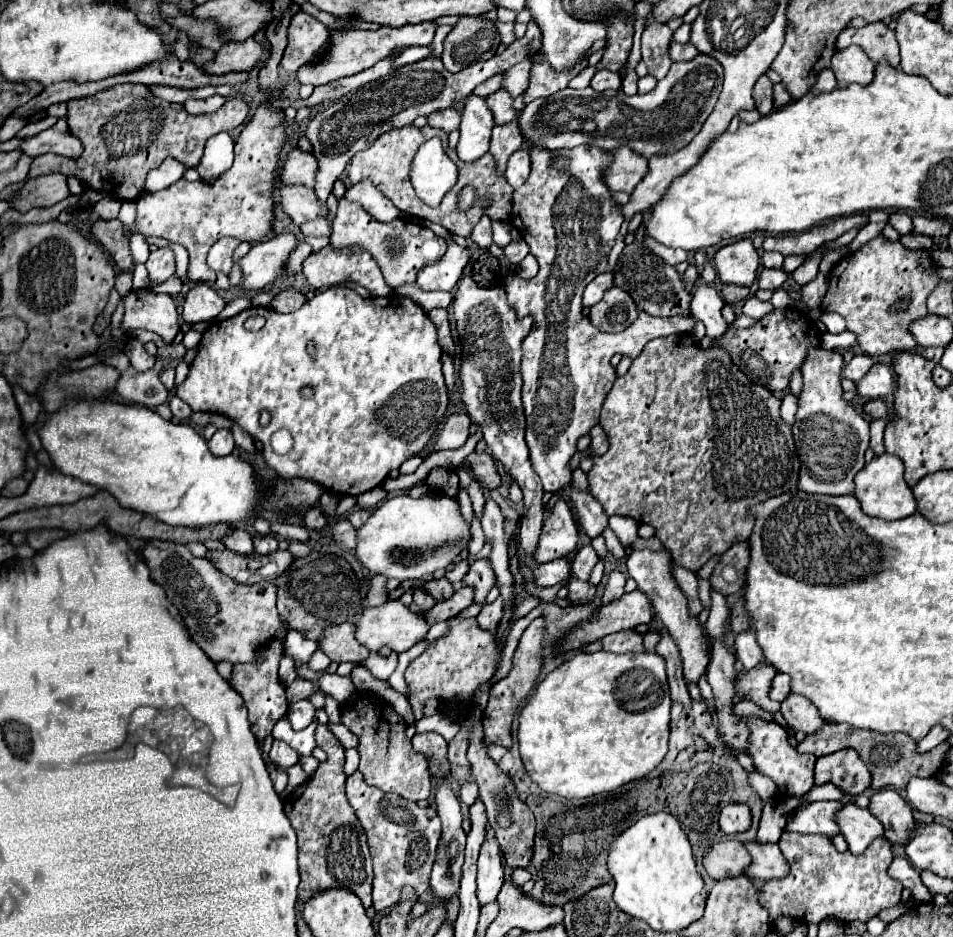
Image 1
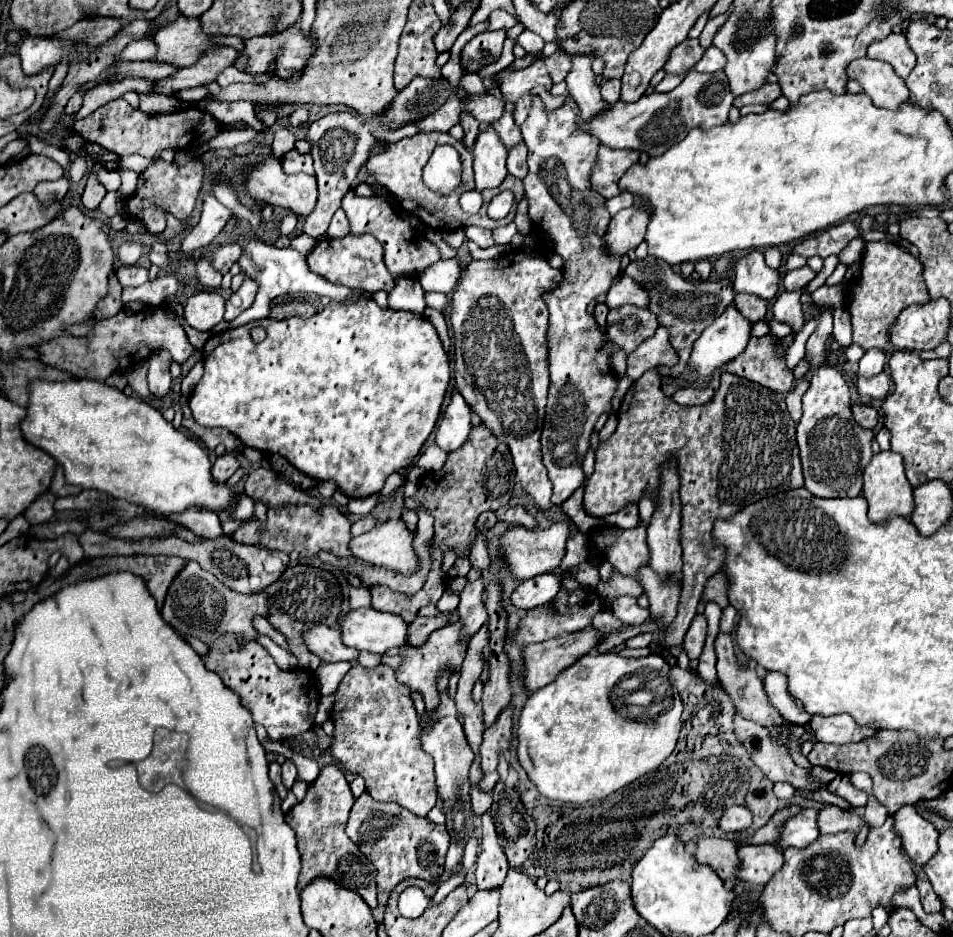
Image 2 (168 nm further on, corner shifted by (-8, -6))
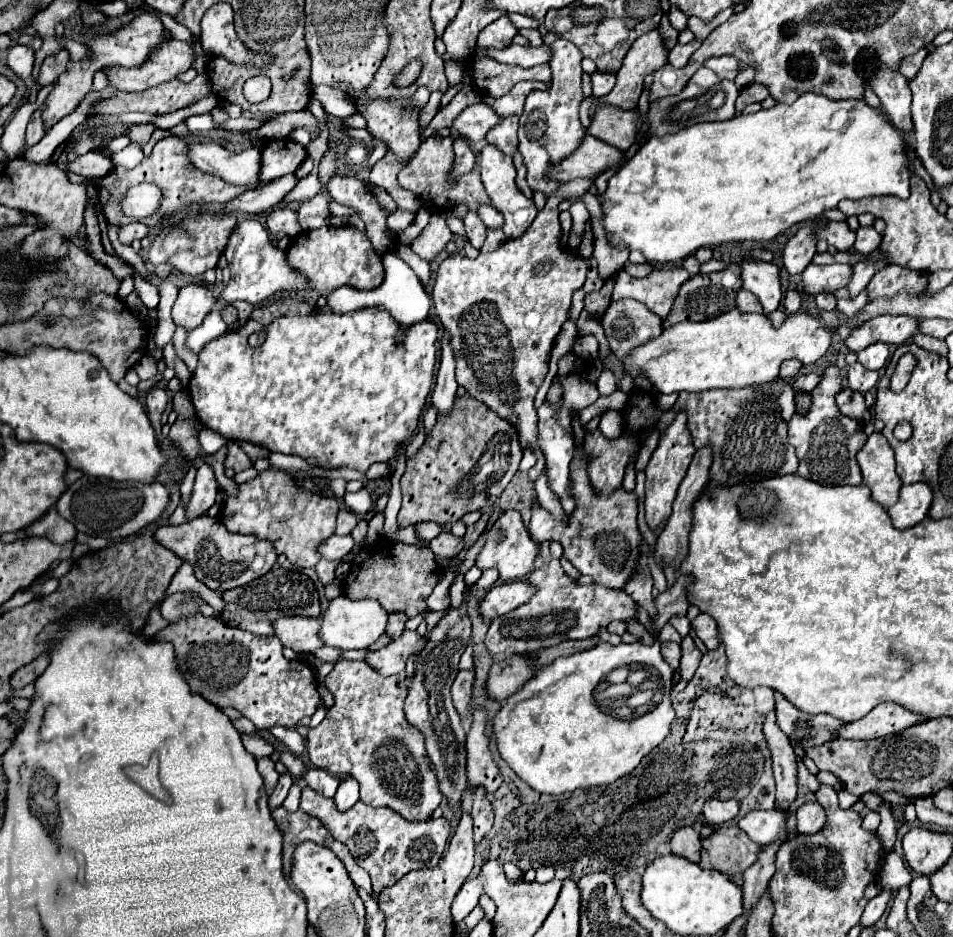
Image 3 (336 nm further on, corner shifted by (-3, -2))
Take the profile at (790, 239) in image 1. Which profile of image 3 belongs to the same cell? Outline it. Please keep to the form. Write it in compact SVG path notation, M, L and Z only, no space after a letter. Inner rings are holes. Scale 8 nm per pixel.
M828 222L828 226L818 230L818 238L826 240L836 250L850 250L854 246L856 234L848 228L846 222Z

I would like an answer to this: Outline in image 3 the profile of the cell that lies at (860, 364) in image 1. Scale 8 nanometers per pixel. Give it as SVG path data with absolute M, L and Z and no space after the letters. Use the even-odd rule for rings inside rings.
M874 342L868 348L864 348L862 352L858 352L858 362L864 364L864 368L868 370L880 370L882 366L886 366L888 358L890 358L890 348L884 342Z

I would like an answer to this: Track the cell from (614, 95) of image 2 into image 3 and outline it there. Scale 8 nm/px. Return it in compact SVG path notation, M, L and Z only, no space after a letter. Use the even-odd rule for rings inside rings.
M594 72L592 74L592 90L594 90L594 98L602 98L606 96L616 84L616 76L614 74L606 74L606 72Z

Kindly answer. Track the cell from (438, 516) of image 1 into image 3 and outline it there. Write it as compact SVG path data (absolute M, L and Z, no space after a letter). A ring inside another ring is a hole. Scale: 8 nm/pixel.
M330 536L318 546L318 552L326 560L342 560L350 550L352 550L352 536Z

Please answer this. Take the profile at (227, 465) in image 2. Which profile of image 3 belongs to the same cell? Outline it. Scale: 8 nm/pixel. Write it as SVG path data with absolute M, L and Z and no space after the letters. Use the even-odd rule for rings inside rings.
M208 464L198 466L190 502L184 506L186 520L194 520L194 518L202 516L204 512L208 512L210 506L214 504L216 492L218 492L218 482L214 478L214 470Z

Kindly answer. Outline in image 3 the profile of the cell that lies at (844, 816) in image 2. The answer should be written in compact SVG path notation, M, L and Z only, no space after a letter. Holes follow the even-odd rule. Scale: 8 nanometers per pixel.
M806 802L796 812L798 834L814 834L824 826L824 808L818 802Z

